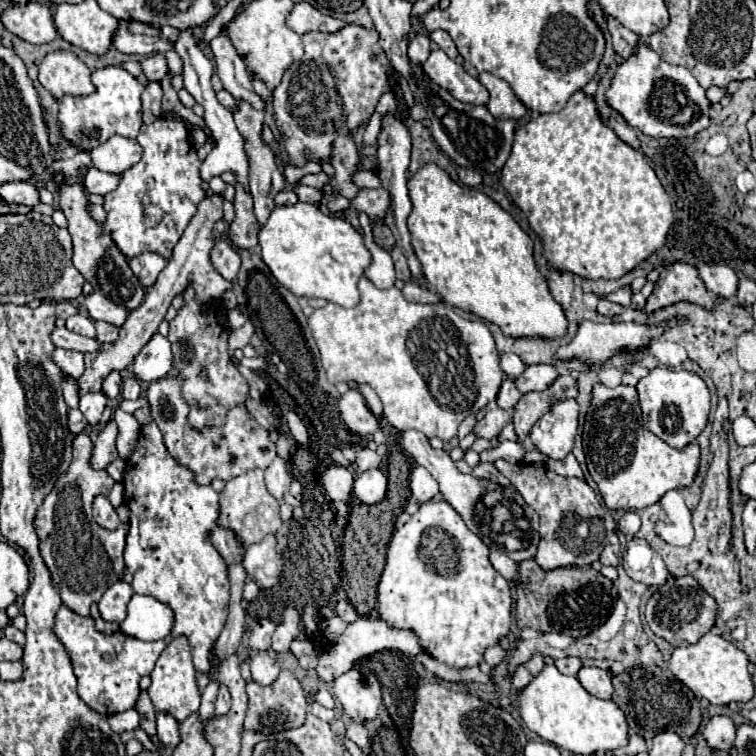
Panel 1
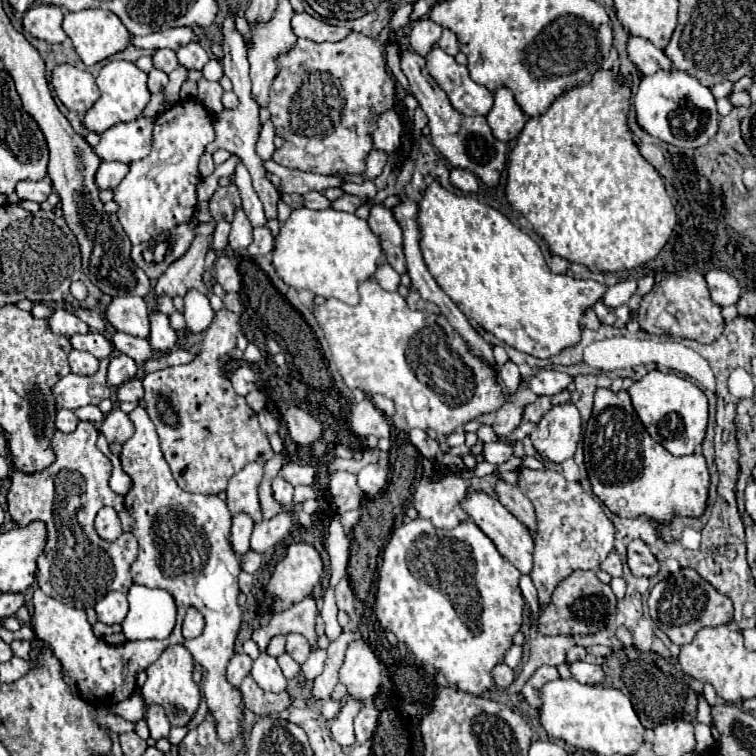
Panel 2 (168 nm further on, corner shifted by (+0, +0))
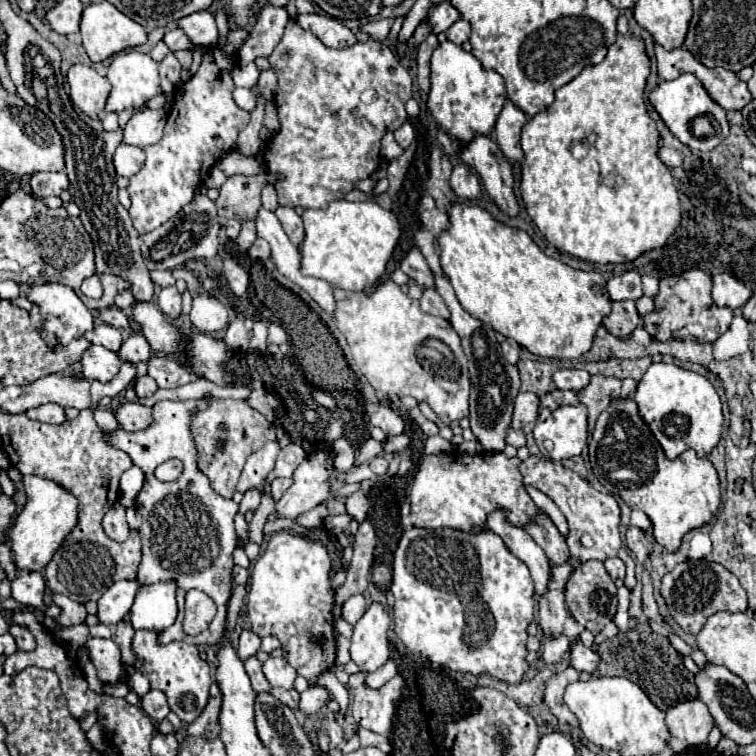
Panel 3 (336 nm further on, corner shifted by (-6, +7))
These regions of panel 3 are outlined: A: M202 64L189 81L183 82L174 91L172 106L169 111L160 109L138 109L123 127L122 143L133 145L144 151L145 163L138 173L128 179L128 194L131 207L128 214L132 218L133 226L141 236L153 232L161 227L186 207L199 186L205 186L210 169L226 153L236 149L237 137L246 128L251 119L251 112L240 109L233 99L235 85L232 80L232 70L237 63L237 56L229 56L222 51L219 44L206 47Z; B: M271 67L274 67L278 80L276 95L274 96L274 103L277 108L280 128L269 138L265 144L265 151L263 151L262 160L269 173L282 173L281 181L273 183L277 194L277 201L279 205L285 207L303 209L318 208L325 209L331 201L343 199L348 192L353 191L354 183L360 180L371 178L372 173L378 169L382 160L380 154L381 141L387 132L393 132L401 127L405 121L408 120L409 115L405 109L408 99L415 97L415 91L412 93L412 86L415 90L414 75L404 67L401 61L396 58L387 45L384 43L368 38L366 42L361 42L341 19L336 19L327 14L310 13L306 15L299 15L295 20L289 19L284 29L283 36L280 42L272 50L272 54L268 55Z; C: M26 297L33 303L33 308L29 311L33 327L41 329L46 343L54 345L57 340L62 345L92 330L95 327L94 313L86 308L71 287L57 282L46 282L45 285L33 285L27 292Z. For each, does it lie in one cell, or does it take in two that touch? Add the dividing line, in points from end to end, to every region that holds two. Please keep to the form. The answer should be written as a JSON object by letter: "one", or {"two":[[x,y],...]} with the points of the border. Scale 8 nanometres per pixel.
{"A":{"two":[[167,112],[162,136],[157,142],[150,144],[143,150]]},"B":{"two":[[295,19],[303,28],[311,31],[324,44],[334,48],[345,47],[359,40]]},"C":"one"}

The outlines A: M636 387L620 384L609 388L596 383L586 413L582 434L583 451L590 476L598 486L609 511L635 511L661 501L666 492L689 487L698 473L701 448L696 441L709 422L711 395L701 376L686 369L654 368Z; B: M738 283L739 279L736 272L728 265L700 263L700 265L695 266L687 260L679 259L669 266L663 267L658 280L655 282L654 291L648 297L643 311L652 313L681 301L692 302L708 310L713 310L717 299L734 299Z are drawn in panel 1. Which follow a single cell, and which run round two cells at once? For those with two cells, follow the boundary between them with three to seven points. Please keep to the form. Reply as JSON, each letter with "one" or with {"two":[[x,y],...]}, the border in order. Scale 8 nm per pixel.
{"A":{"two":[[635,387],[641,418],[648,429],[674,447],[681,448],[693,441]]},"B":{"two":[[696,266],[699,278],[716,299]]}}

